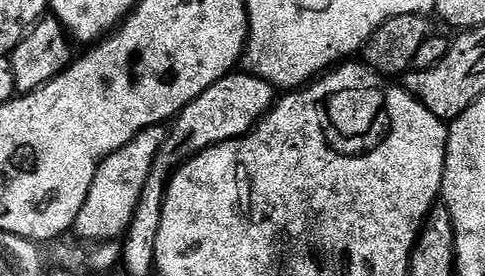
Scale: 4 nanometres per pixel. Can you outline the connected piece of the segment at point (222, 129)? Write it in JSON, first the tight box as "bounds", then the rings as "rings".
{"bounds":[169,71,276,167],"rings":[[[232,71],[225,74],[220,81],[213,83],[213,87],[201,91],[201,95],[197,95],[197,99],[193,99],[193,103],[185,106],[179,116],[174,118],[173,124],[170,126],[170,128],[172,127],[171,133],[169,129],[169,153],[171,149],[172,166],[178,167],[188,157],[195,157],[209,147],[232,141],[250,133],[271,112],[276,100],[276,86],[270,85],[263,77],[258,77],[246,71]]]}

